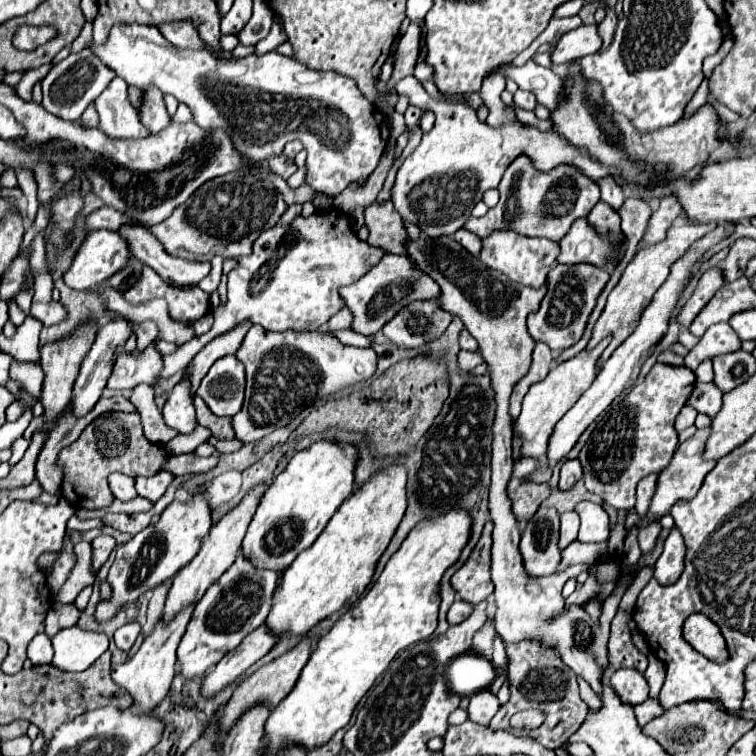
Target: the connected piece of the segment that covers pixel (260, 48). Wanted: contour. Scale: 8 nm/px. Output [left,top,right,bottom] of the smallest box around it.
[256,20,286,56]

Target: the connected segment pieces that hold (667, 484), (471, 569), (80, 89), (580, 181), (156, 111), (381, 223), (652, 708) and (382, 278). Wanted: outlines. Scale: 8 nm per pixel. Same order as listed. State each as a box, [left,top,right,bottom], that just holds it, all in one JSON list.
[[646,428,716,522],[452,522,492,604],[42,48,116,122],[464,156,600,242],[138,88,170,134],[366,202,406,252],[634,698,664,726],[340,254,440,336]]

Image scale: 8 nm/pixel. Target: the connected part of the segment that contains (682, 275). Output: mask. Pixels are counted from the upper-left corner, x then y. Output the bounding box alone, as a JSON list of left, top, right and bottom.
[540,224,734,466]

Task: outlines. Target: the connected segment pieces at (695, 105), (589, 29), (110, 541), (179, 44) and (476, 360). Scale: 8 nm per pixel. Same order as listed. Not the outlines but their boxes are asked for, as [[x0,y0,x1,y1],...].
[[683,78,710,118],[552,24,602,64],[92,536,116,574],[158,22,206,50],[458,350,482,370]]

